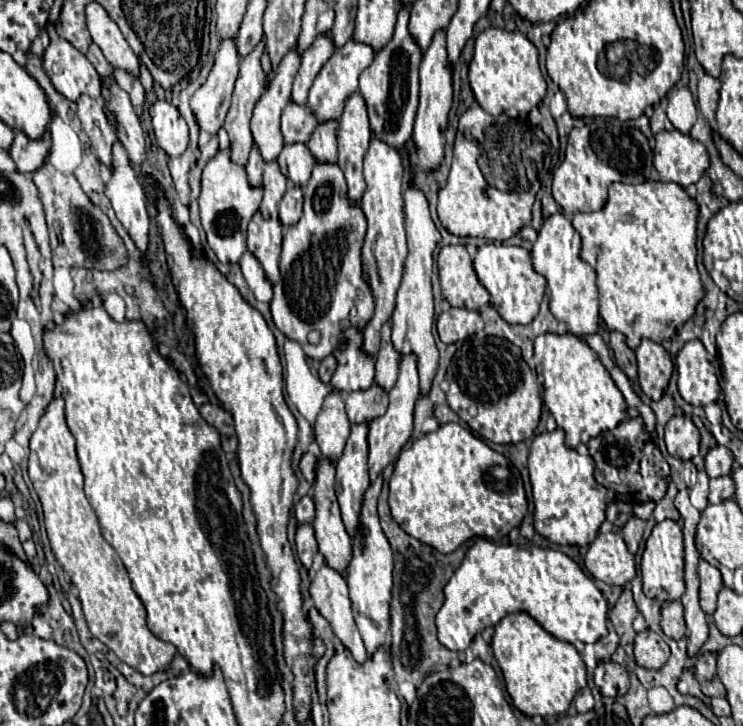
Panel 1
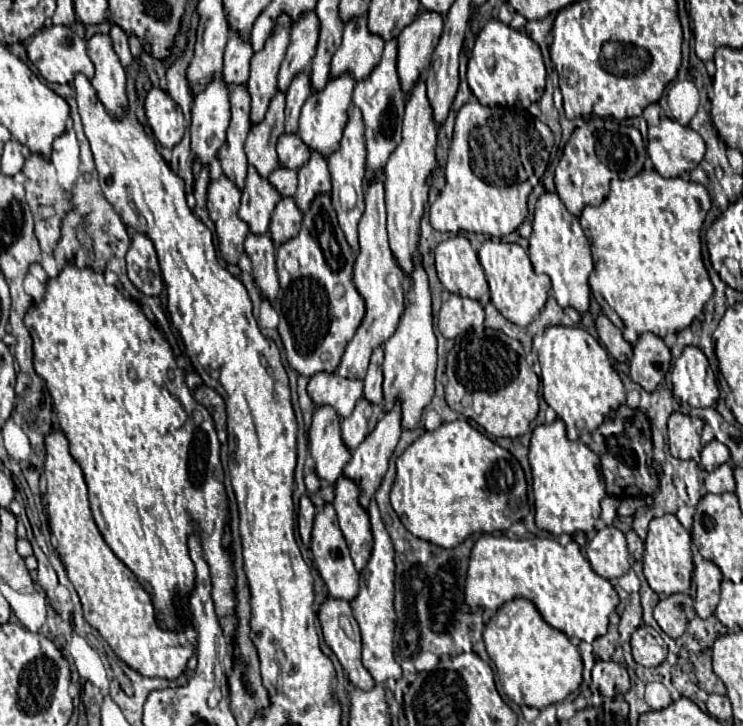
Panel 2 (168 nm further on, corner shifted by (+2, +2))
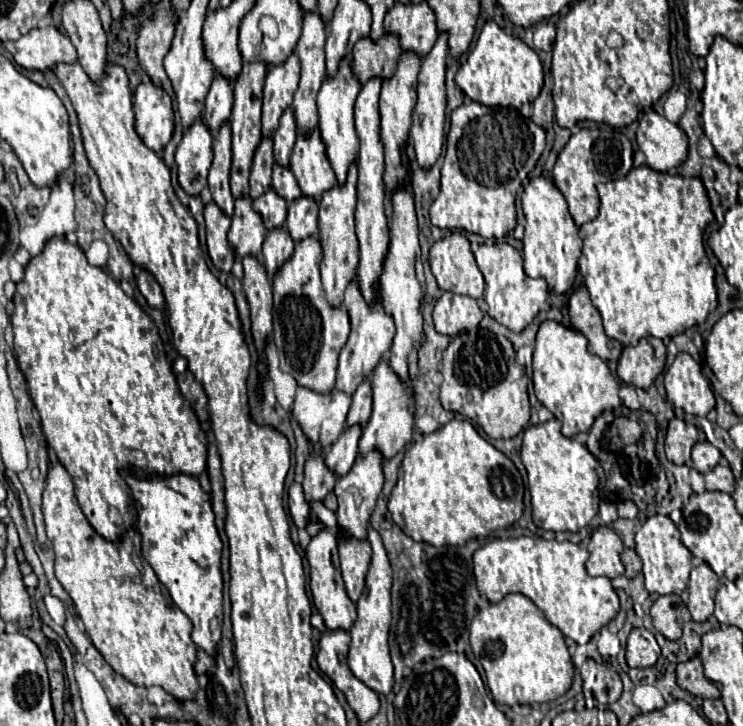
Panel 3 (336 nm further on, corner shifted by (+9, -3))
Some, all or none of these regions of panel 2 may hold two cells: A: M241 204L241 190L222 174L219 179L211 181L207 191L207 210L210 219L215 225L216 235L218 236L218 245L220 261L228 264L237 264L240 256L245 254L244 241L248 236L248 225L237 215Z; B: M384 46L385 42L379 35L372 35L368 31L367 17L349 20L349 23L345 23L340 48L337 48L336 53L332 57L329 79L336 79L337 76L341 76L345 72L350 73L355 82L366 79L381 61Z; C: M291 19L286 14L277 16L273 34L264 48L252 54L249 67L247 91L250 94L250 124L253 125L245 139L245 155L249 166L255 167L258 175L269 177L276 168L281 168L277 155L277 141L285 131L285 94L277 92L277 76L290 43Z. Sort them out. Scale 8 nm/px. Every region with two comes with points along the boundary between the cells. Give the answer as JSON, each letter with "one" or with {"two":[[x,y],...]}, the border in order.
{"A":"one","B":"one","C":{"two":[[276,91],[267,106],[267,111],[262,120],[253,125]]}}

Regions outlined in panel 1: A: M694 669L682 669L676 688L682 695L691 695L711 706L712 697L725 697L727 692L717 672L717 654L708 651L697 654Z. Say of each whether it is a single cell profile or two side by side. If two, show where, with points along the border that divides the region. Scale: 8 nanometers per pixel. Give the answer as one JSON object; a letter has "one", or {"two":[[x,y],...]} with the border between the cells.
{"A":{"two":[[693,669],[693,674],[699,688],[710,698]]}}

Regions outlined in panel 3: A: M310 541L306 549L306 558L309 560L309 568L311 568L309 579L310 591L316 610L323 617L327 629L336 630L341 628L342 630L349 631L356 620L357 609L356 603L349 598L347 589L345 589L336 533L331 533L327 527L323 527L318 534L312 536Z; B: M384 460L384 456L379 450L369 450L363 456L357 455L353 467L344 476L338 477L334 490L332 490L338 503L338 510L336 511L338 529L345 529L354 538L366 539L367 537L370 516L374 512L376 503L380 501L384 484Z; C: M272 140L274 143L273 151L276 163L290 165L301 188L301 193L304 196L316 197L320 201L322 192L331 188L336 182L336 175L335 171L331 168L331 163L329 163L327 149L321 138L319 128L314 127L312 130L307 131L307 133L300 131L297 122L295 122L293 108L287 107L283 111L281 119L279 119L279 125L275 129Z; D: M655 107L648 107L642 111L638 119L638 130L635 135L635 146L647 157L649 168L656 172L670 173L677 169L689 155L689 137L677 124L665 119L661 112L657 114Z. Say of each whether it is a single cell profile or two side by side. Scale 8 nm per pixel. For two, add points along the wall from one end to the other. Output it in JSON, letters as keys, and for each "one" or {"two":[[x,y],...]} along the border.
{"A":"one","B":"one","C":{"two":[[299,130],[295,134],[288,164]]},"D":"one"}

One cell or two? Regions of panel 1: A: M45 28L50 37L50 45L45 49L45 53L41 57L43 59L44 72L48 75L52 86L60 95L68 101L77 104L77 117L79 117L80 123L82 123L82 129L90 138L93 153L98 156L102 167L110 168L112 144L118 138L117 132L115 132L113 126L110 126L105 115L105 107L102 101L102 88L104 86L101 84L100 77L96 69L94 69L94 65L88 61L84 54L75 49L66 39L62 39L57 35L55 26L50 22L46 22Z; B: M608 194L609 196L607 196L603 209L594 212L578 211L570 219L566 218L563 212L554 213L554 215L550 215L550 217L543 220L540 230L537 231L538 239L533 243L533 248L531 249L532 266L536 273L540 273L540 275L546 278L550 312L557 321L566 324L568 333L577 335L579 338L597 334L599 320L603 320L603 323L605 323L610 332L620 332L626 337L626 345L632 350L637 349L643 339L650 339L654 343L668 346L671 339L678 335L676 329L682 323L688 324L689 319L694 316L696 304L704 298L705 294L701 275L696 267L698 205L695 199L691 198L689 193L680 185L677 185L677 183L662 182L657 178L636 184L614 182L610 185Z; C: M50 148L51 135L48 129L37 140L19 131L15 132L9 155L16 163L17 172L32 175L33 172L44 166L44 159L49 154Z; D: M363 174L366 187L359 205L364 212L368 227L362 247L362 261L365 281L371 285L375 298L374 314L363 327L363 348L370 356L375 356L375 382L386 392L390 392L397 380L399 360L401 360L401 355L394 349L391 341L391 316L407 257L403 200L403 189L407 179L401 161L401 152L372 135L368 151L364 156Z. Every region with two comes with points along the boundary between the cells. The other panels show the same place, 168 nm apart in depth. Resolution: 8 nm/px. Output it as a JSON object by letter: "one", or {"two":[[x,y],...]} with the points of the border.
{"A":{"two":[[101,100],[83,94],[76,101],[77,103]]},"B":{"two":[[570,219],[580,237],[579,256],[595,273],[598,315],[601,319]]},"C":"one","D":{"two":[[390,320],[380,329],[380,342],[376,355]]}}

